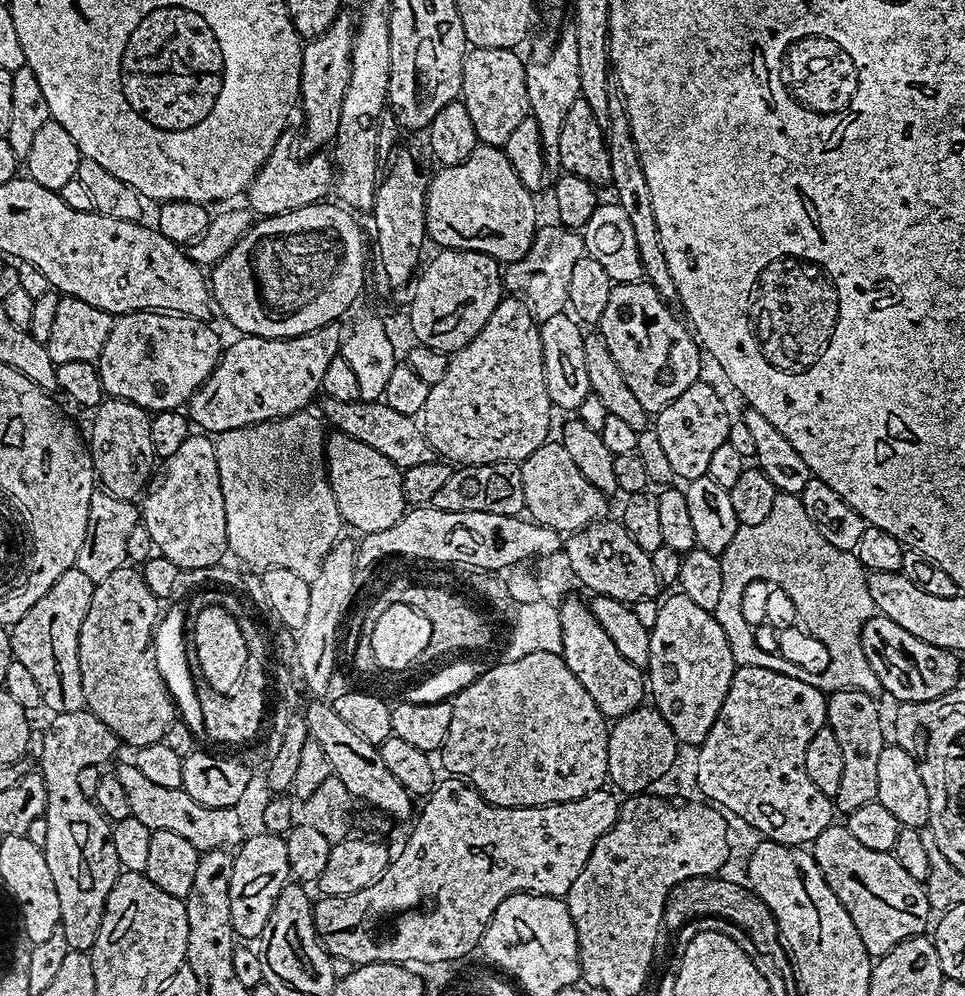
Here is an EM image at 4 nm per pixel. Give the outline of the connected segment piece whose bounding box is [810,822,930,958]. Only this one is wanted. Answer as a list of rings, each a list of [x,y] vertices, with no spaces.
[[[840,822],[818,834],[810,844],[810,851],[818,870],[822,870],[822,878],[826,878],[838,902],[842,902],[846,914],[850,914],[850,922],[854,922],[854,930],[858,930],[858,938],[862,938],[862,946],[866,946],[869,956],[884,956],[903,940],[923,936],[929,931],[930,907],[925,885],[910,878],[906,869],[898,866],[892,852],[862,846],[862,842],[858,842],[851,830]]]

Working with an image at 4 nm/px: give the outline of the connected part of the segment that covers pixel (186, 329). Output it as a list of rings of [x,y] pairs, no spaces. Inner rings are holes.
[[[130,312],[119,317],[98,361],[105,393],[134,402],[152,414],[183,409],[220,361],[220,336],[208,326],[190,316],[162,312]]]

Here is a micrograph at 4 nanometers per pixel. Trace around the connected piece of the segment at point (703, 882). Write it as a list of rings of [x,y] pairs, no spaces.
[[[719,875],[695,876],[686,878],[675,884],[664,900],[664,913],[660,919],[660,930],[665,937],[672,936],[687,920],[696,920],[699,916],[717,916],[720,920],[729,920],[732,924],[741,924],[743,935],[749,932],[750,940],[756,936],[754,946],[760,944],[760,952],[764,952],[764,944],[777,944],[780,939],[780,927],[776,924],[774,914],[762,902],[762,898],[743,883],[735,884],[732,880],[720,880]]]

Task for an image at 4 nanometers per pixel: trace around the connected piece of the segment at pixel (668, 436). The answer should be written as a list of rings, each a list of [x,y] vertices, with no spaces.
[[[694,383],[674,402],[667,404],[661,412],[655,413],[654,430],[658,434],[658,442],[662,442],[662,451],[670,461],[674,474],[681,481],[697,480],[707,476],[710,457],[718,446],[728,443],[728,431],[733,424],[733,417],[728,417],[729,405],[710,386]]]

